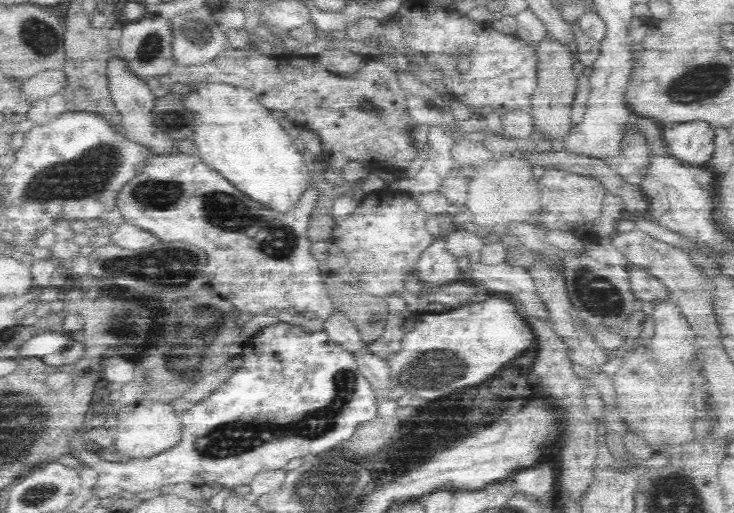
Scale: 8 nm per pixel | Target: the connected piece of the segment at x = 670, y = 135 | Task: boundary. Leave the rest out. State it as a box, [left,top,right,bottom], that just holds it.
[662,122,712,166]

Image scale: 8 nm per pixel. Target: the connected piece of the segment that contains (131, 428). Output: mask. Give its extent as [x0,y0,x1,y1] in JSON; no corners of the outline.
[113,398,182,459]

